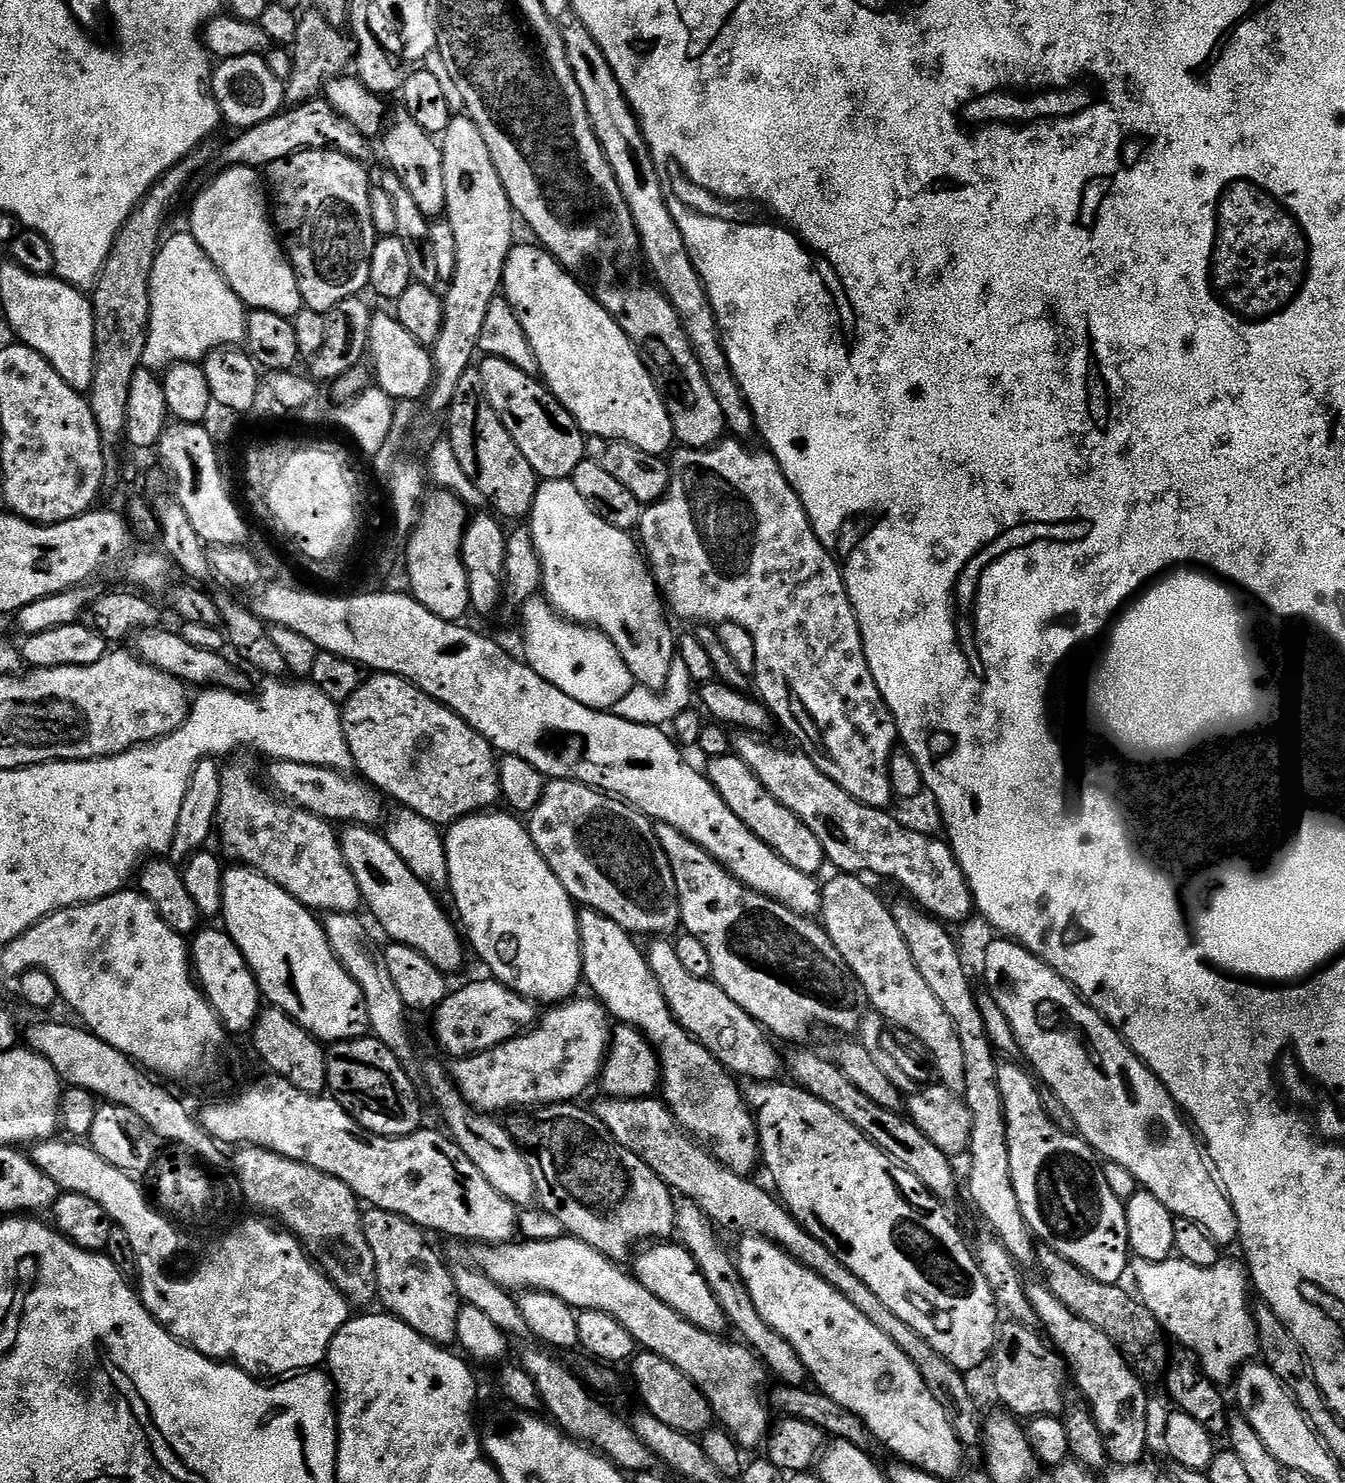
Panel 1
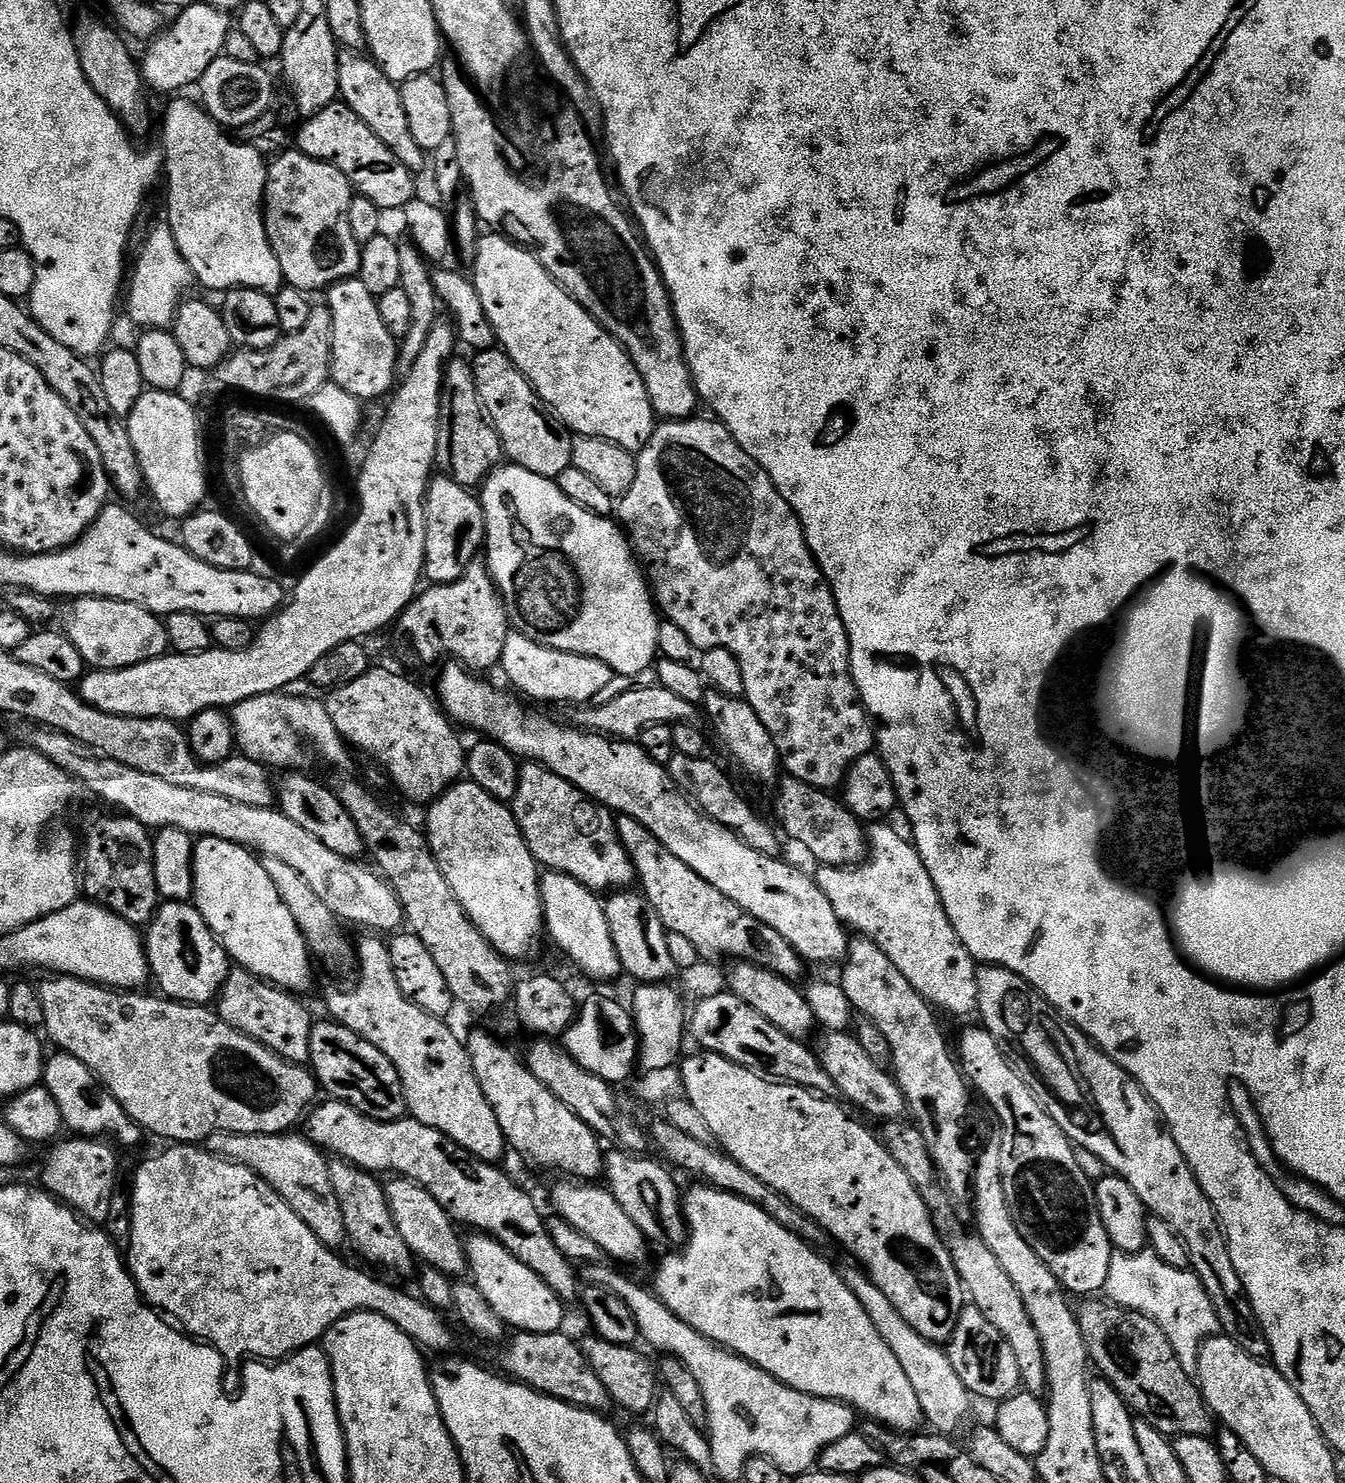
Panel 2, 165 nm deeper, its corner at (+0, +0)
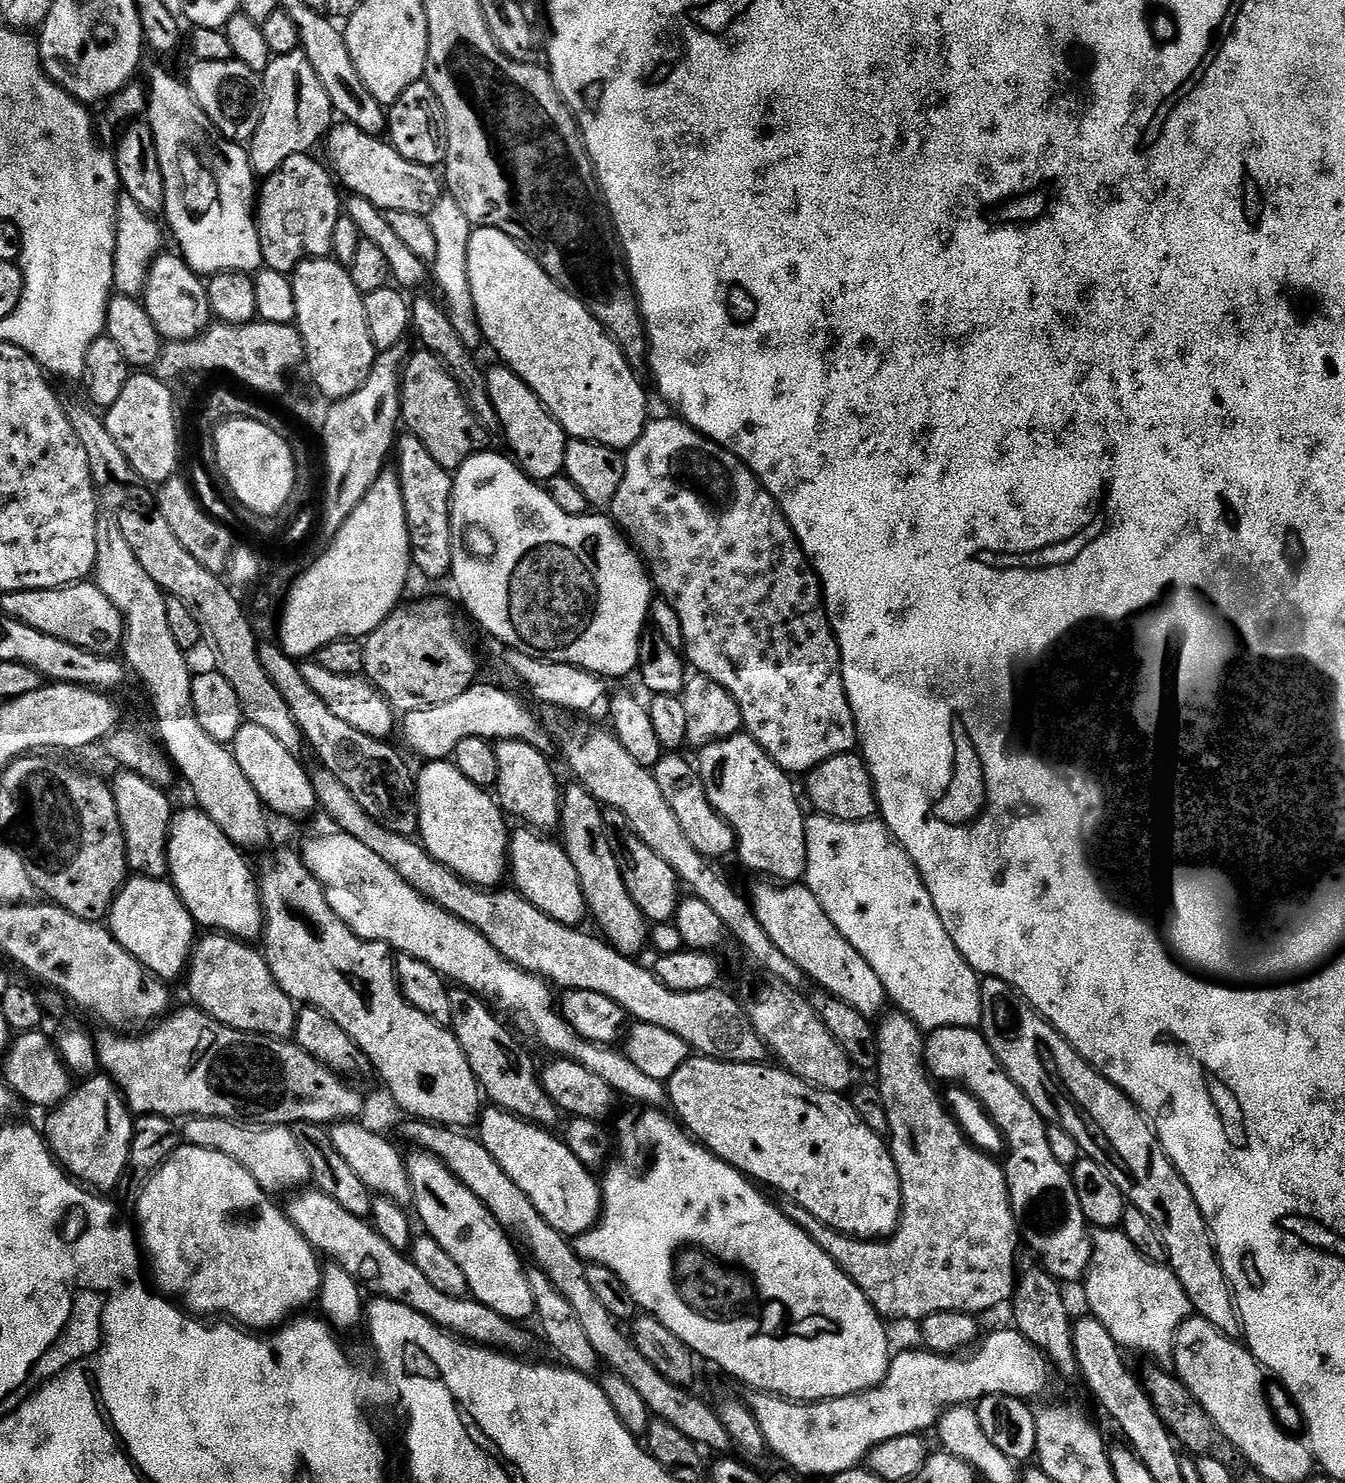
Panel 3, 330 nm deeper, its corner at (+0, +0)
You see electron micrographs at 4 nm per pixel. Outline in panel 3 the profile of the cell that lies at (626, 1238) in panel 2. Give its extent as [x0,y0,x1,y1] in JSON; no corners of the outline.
[478,1106,602,1238]

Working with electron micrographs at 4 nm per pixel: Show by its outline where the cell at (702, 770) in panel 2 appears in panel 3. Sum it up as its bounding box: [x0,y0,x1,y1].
[654,754,737,862]

